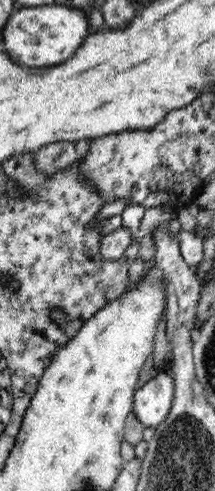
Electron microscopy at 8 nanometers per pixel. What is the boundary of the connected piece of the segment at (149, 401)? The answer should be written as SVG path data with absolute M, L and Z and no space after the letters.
M160 371L136 391L132 403L136 418L140 418L146 427L160 425L168 417L174 393L175 385L170 372Z

